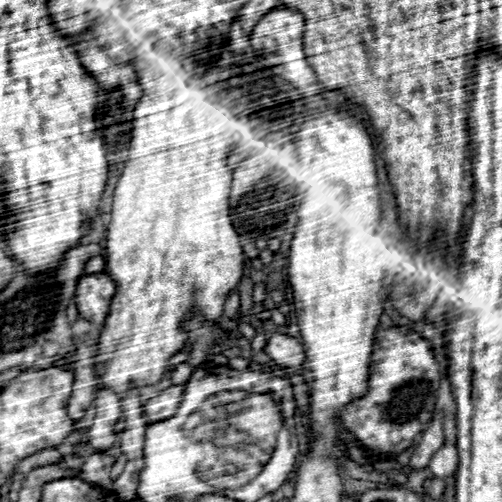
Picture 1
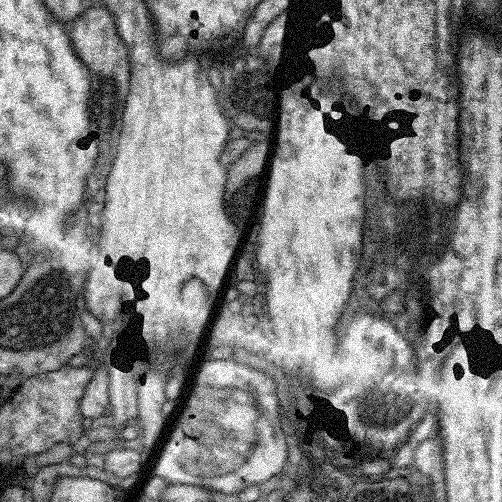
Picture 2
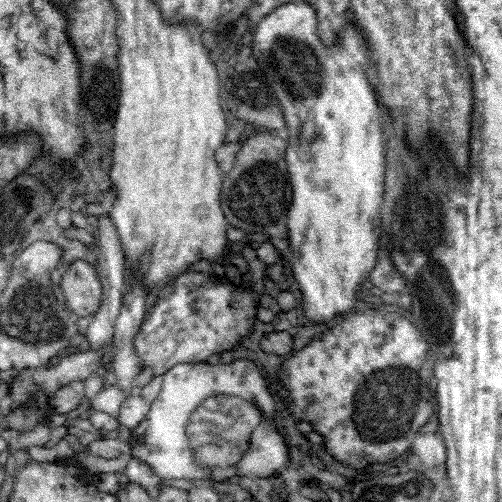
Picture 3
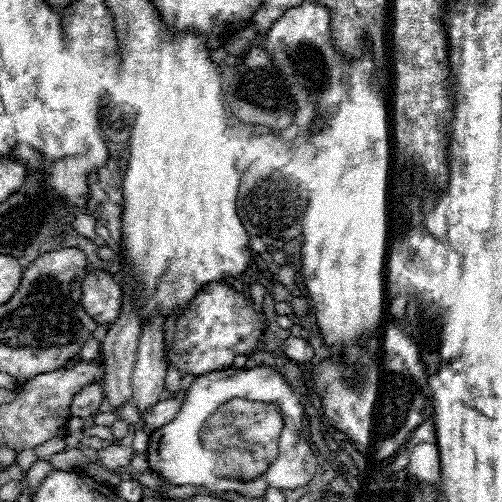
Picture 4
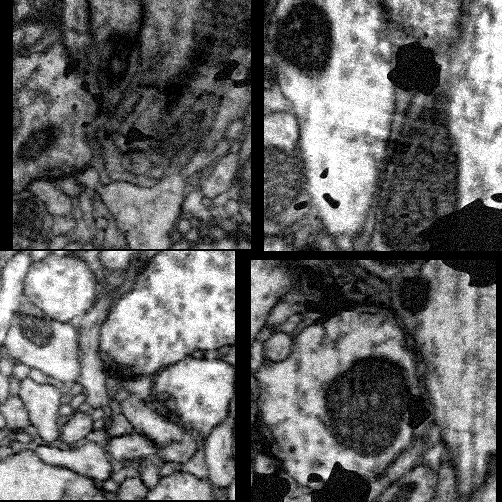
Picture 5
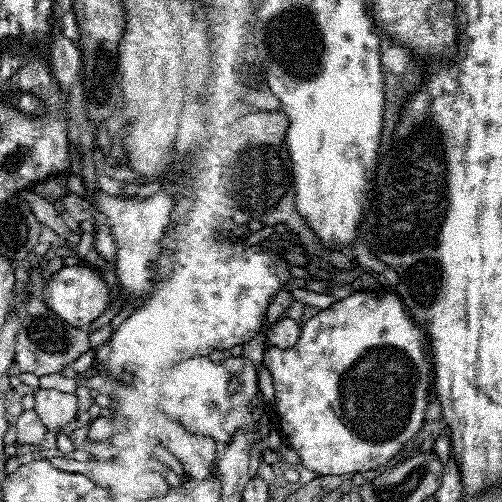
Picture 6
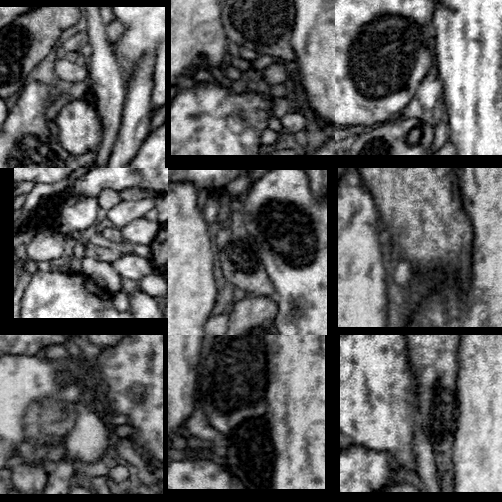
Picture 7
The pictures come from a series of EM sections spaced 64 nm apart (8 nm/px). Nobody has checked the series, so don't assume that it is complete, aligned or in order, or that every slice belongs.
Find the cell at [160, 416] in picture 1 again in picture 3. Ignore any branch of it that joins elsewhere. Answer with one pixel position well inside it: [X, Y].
[134, 411]

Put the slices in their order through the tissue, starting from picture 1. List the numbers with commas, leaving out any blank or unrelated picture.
1, 2, 4, 3, 7, 6, 5

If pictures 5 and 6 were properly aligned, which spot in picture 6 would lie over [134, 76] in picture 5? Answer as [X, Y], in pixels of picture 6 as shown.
[121, 84]

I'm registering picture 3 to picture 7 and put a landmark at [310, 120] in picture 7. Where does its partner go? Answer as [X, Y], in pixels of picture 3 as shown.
[307, 300]

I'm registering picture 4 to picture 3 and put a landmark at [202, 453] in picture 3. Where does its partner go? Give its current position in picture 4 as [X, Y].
[222, 460]

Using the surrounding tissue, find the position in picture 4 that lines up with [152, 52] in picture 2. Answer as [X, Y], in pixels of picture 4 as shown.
[147, 47]

